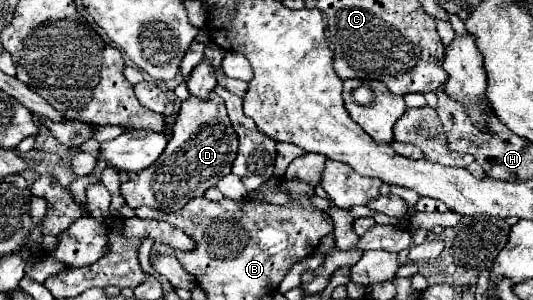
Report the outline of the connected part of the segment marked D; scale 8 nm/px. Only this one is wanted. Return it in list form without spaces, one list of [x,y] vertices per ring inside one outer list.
[[[212,94],[210,100],[198,100],[190,96],[182,102],[180,114],[172,128],[168,146],[160,158],[148,166],[148,170],[138,172],[136,180],[122,184],[122,196],[130,208],[148,206],[160,212],[178,212],[192,198],[204,196],[204,192],[224,174],[232,170],[238,152],[238,136],[228,120],[226,108],[222,108],[222,98]]]

